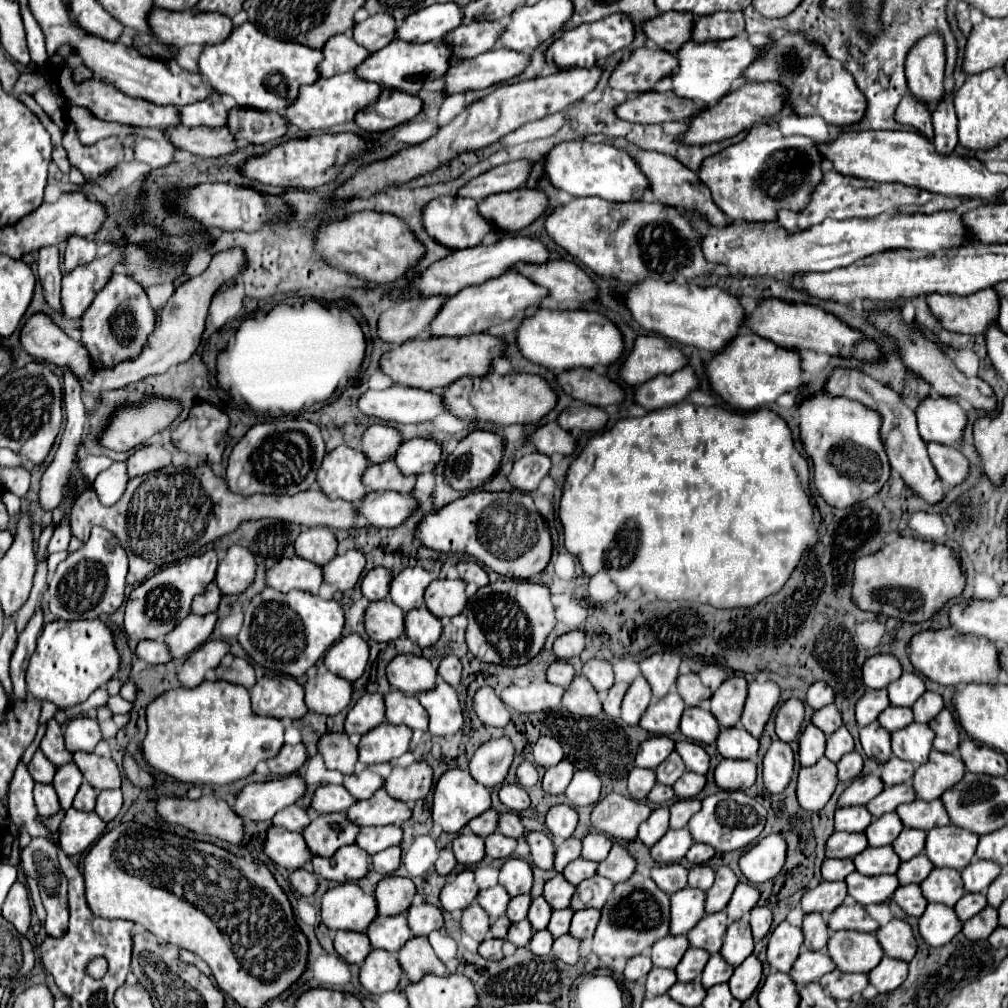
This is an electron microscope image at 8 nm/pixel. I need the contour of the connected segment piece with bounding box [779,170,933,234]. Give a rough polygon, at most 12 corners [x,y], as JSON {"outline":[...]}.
{"outline":[[825,172],[805,212],[779,212],[795,234],[825,218],[873,218],[923,206],[931,192]]}

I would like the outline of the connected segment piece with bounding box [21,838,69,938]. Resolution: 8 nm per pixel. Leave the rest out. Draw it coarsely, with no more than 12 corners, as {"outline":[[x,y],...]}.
{"outline":[[33,838],[21,868],[39,884],[47,936],[67,930],[67,878],[57,848]]}

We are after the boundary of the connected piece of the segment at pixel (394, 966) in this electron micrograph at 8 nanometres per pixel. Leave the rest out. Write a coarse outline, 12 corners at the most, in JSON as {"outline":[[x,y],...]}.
{"outline":[[373,950],[359,980],[371,994],[395,990],[401,980],[397,956]]}

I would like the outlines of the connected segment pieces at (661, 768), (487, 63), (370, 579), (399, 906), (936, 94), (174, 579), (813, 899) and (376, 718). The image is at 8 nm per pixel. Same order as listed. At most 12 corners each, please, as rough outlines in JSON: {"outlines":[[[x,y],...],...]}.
{"outlines":[[[677,752],[657,766],[657,782],[675,784],[685,774]],[[489,50],[455,62],[445,92],[481,90],[519,76],[531,54]],[[373,568],[361,580],[367,600],[385,600],[393,572]],[[387,876],[377,884],[379,916],[405,914],[415,896],[409,878]],[[941,32],[905,60],[911,94],[933,108],[945,94]],[[217,552],[175,562],[137,586],[125,632],[161,640],[215,578]],[[821,882],[801,900],[805,914],[831,914],[847,896],[845,882]],[[365,694],[349,708],[345,732],[385,722],[385,698]]]}

